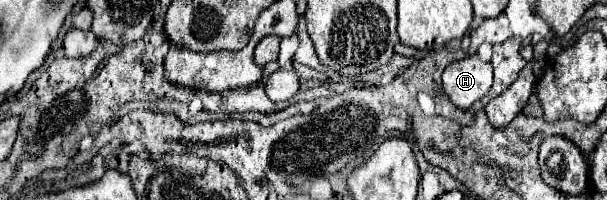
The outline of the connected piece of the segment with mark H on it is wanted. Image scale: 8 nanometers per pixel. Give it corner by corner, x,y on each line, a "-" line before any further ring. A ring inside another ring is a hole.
478,53
450,63
442,73
442,87
450,101
468,109
492,87
492,63
482,61

